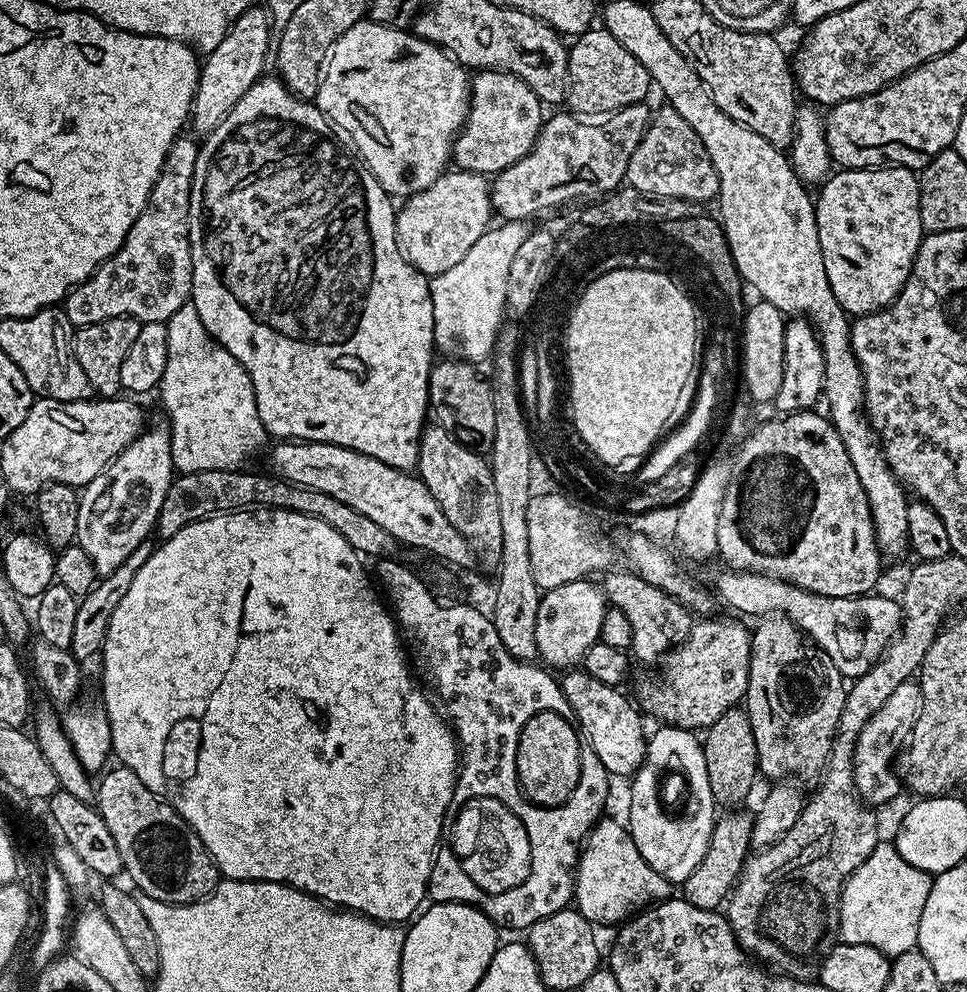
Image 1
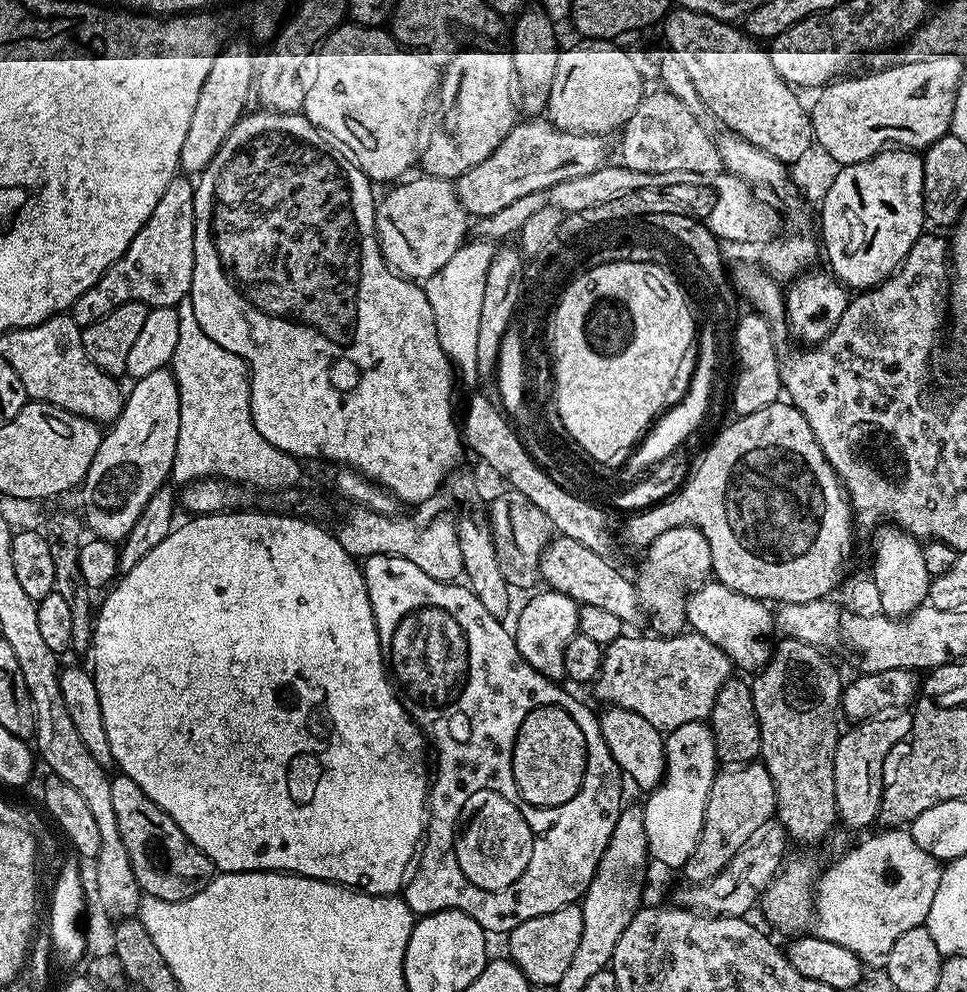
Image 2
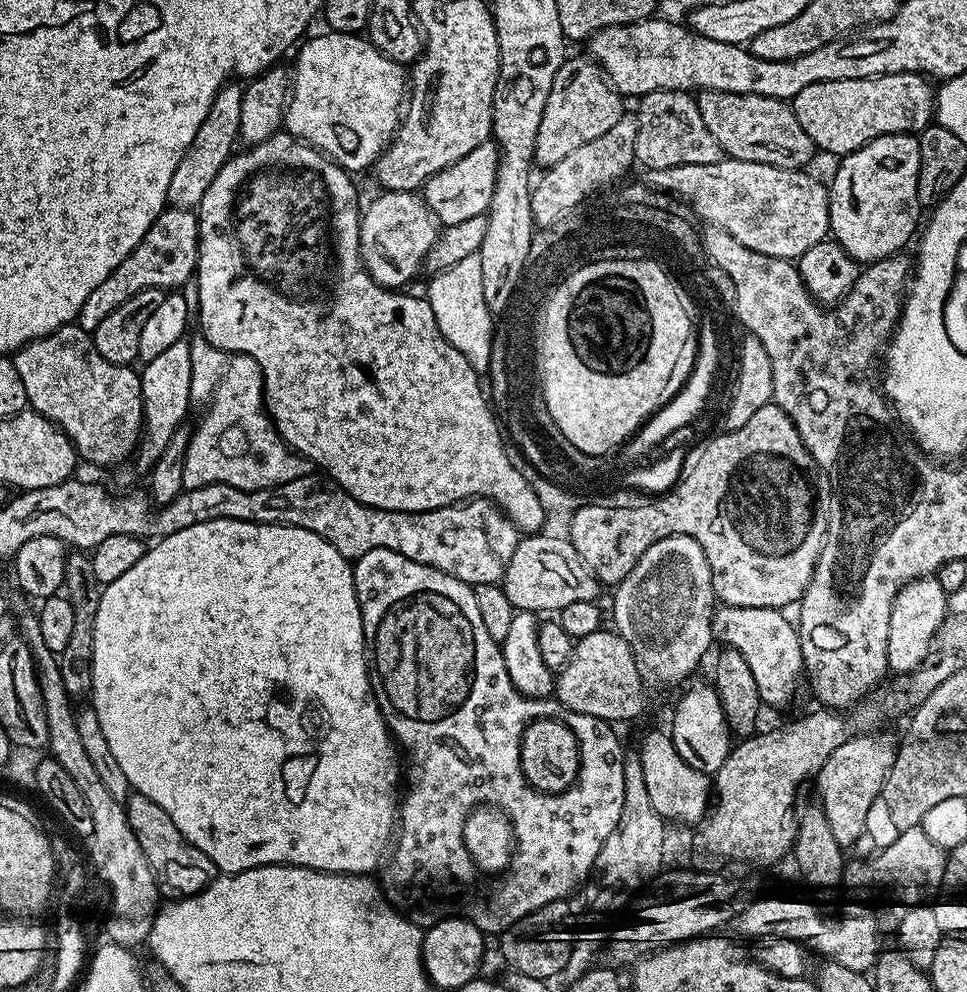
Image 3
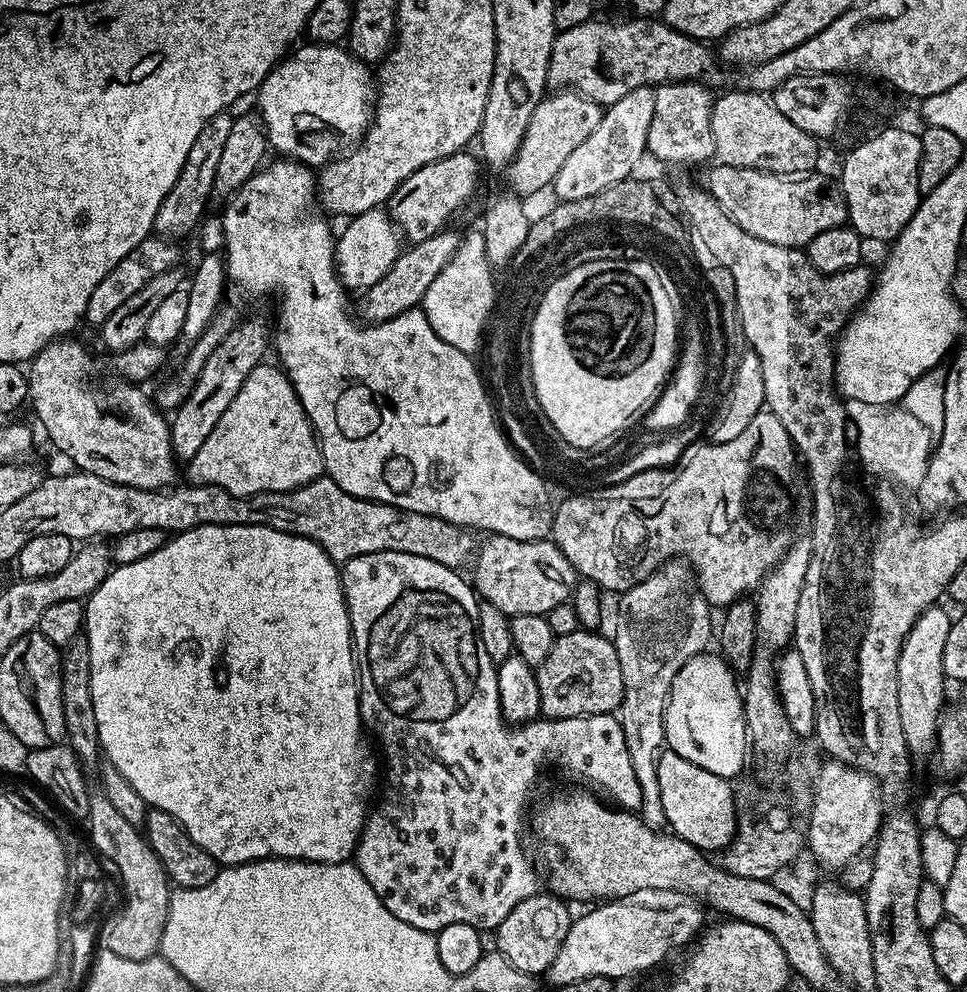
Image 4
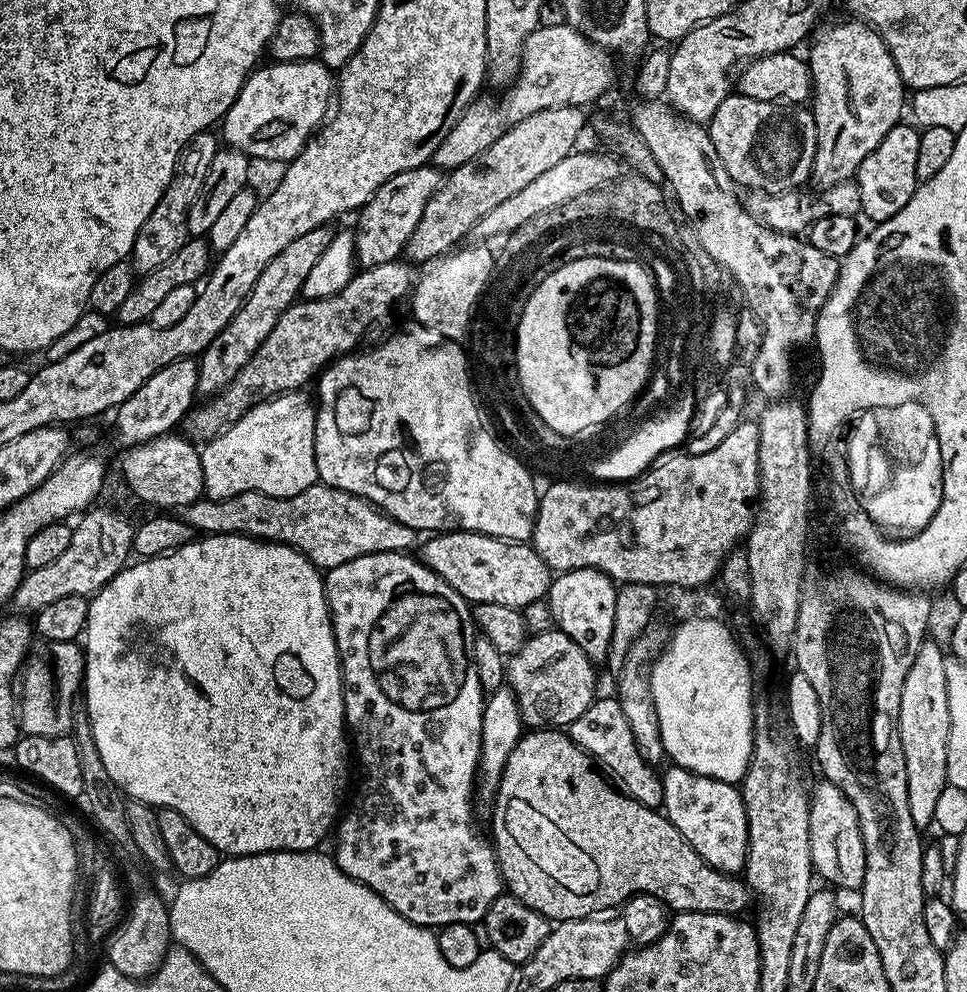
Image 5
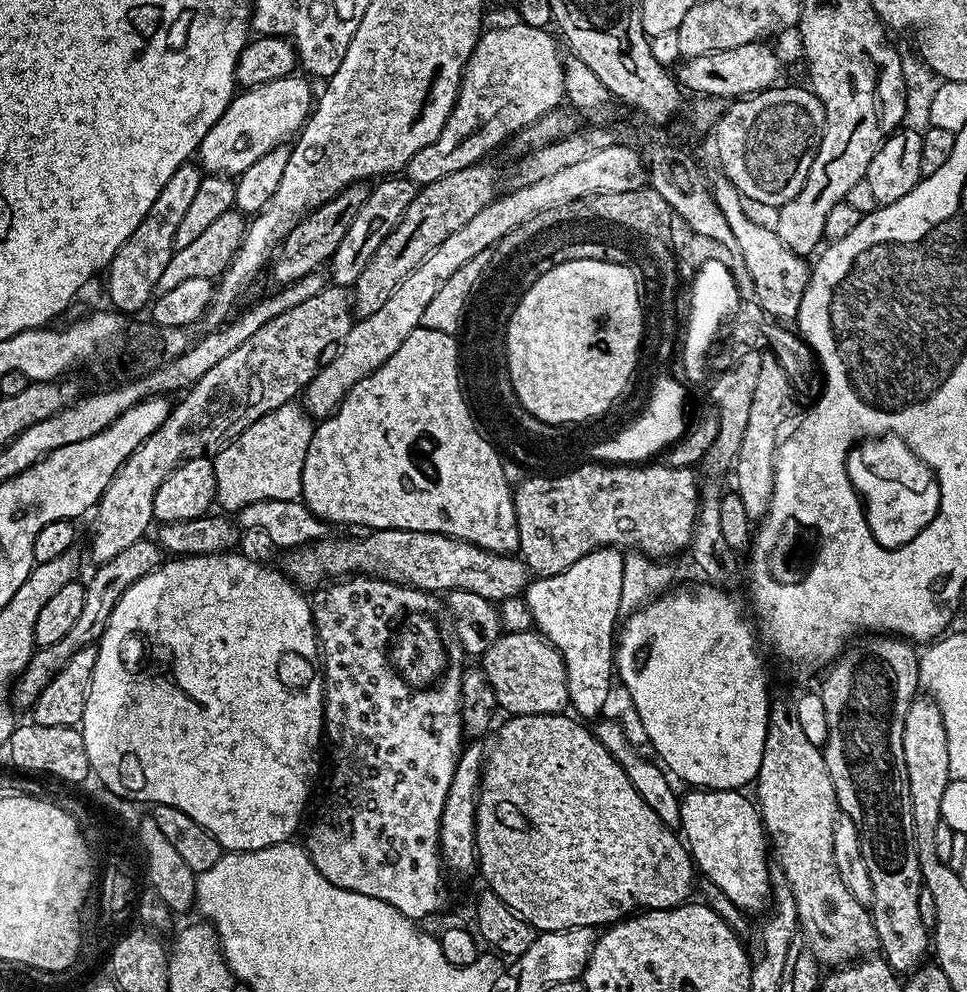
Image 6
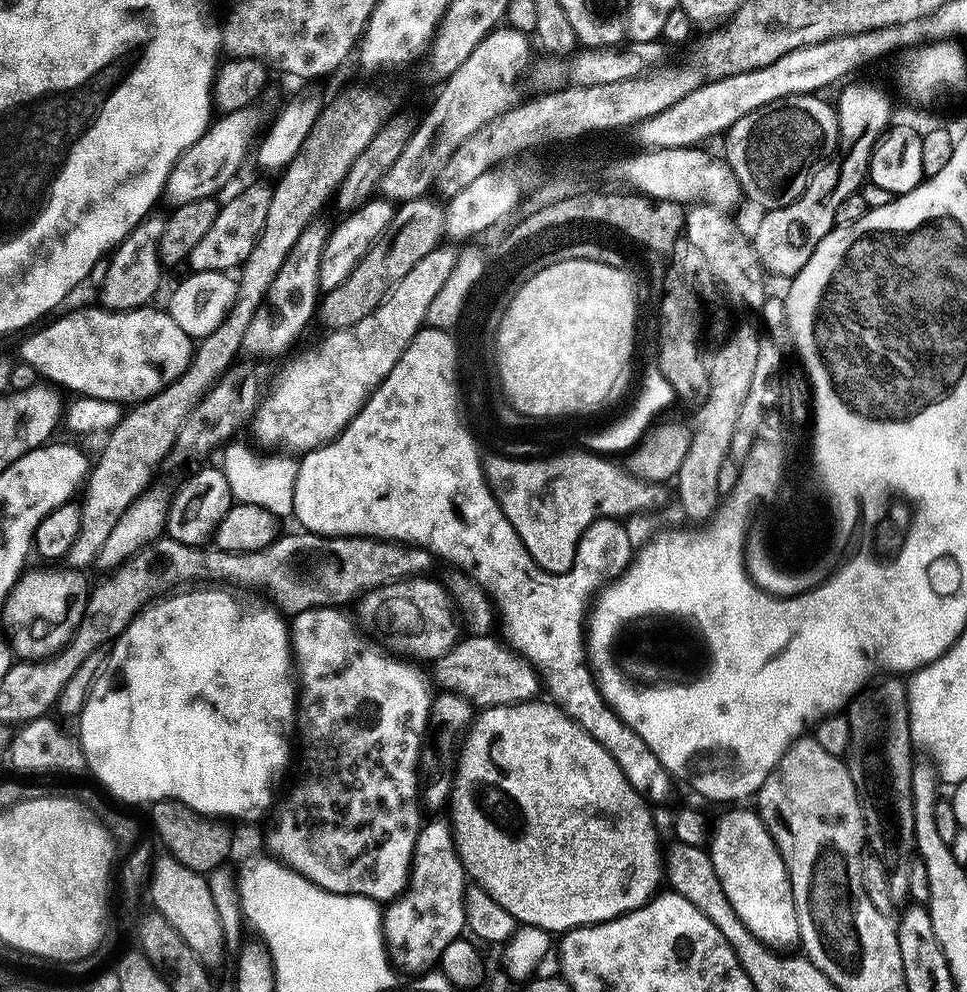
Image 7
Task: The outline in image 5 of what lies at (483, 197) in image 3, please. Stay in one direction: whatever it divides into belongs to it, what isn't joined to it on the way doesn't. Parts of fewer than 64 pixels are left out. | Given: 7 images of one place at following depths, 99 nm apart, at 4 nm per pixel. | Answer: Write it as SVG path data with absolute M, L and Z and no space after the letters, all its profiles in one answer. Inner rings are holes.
M435 166L402 170L402 174L394 174L382 182L367 204L359 209L360 221L354 226L355 263L360 268L373 268L397 259L407 249L408 239L414 234L418 222L422 222L426 202L430 202L441 183L441 169Z

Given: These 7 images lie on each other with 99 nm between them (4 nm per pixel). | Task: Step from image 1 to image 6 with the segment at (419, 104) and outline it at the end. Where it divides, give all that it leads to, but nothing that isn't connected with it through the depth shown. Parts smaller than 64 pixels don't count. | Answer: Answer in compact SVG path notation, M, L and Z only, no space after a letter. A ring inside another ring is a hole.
M293 74L262 86L245 88L233 95L222 118L218 118L200 140L199 167L213 176L236 178L258 158L291 141L303 128L314 107L314 92L312 96L312 88L307 82L303 75Z

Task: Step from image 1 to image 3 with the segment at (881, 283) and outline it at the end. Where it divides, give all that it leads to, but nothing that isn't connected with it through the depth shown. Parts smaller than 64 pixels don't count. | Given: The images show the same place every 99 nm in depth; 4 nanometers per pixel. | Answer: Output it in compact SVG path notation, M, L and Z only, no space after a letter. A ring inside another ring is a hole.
M906 132L879 136L837 164L828 188L831 235L850 258L864 266L897 255L903 249L900 247L917 235L916 219L922 211L918 198L919 139Z

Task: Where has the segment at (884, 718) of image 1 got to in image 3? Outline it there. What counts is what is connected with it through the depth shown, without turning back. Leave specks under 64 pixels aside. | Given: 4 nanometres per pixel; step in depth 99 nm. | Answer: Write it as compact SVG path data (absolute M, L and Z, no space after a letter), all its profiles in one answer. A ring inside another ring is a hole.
M886 734L876 735L858 735L842 744L832 752L814 778L830 830L843 848L850 848L863 834L874 802L881 797L885 778L896 761L897 741Z

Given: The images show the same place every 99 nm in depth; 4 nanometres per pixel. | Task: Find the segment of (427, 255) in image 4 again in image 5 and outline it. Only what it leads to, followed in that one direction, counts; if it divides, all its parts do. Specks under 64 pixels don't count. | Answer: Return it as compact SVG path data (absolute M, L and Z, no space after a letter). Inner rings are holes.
M397 258L382 262L373 268L360 268L342 290L330 297L317 300L301 299L289 306L278 318L274 330L262 346L242 366L242 370L221 392L216 393L204 405L184 417L182 432L193 442L206 442L210 426L216 420L210 418L224 414L234 423L263 400L271 400L282 392L294 392L305 387L304 383L315 381L333 360L351 353L356 344L400 299L413 291L418 279L412 273L413 265L407 259Z

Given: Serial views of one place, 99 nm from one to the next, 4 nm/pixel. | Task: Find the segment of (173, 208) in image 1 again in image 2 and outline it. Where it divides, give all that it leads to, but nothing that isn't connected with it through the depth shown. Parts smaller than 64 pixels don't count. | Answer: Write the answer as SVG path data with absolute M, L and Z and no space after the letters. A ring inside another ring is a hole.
M177 174L162 190L162 198L158 198L158 206L154 206L154 214L146 218L142 230L134 234L134 242L126 246L126 254L114 261L74 302L70 309L72 321L81 328L98 322L98 318L106 318L110 310L118 310L126 302L142 302L149 309L156 307L177 307L183 296L192 290L194 274L194 194L196 189L187 175Z

